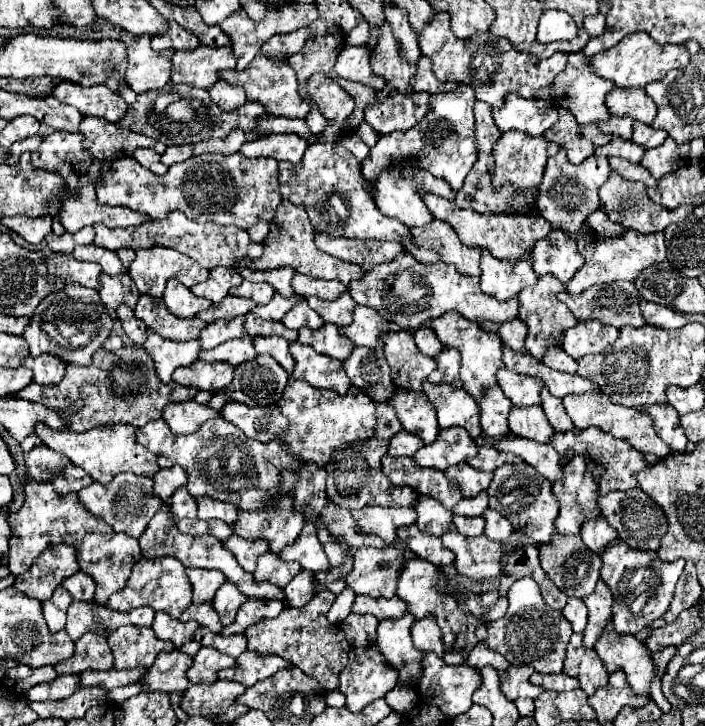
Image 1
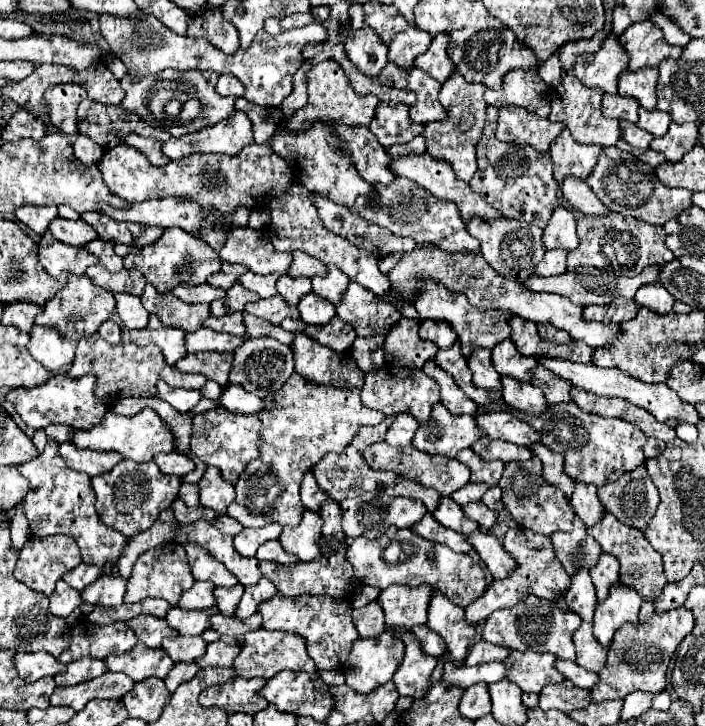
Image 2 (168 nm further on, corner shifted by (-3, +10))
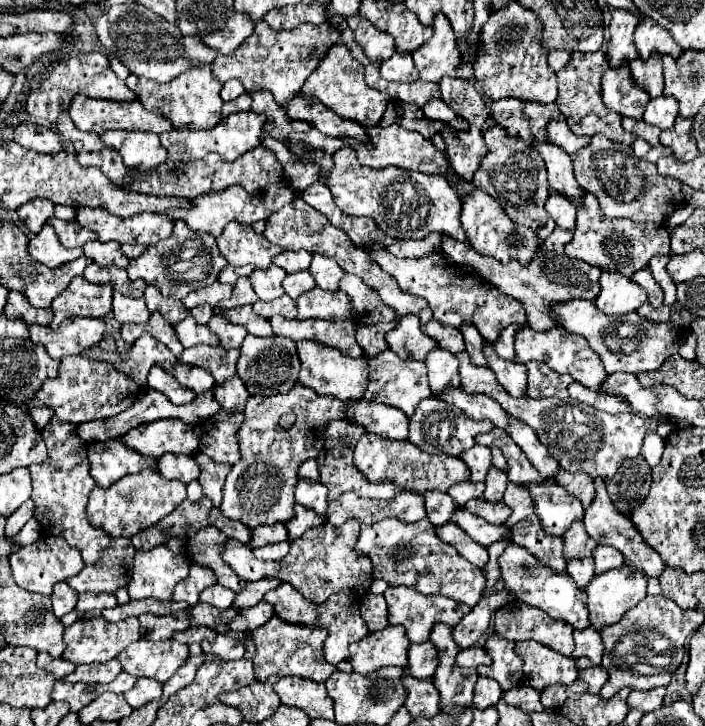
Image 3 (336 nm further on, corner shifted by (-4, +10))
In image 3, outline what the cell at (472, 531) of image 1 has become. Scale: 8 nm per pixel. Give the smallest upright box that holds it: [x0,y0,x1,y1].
[466,499,512,525]

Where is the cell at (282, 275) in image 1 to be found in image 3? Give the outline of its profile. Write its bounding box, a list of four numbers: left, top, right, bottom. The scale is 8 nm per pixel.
[216,223,282,269]

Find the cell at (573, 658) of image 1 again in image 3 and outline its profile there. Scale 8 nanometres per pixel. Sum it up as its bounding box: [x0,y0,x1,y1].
[572,627,604,665]

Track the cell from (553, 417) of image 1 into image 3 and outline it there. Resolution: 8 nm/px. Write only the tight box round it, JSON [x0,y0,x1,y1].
[528,361,574,399]

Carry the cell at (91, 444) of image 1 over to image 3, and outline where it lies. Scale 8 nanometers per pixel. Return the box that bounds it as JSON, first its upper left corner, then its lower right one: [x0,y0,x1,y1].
[122,419,200,457]

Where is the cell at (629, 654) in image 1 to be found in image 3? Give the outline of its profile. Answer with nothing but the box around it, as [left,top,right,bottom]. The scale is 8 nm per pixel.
[586,565,646,631]

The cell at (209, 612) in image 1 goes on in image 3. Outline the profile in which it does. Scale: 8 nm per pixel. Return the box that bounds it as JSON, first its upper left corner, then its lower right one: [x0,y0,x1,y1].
[174,563,216,607]

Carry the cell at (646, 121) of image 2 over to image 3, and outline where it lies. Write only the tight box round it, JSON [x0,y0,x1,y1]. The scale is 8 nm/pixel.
[644,97,678,129]

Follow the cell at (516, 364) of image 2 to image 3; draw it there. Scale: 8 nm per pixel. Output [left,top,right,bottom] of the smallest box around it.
[494,322,528,361]

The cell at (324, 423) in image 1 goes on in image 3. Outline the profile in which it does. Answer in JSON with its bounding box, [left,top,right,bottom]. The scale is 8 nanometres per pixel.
[220,383,348,529]

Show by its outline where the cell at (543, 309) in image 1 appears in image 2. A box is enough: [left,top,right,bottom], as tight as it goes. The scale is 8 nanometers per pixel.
[535,249,567,275]

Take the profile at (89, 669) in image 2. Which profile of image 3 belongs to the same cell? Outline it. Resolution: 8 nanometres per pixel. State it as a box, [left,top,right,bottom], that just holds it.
[66,659,122,683]

